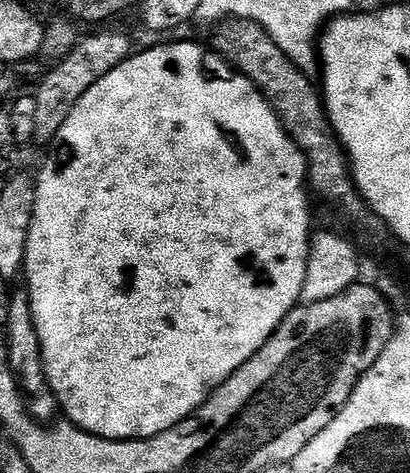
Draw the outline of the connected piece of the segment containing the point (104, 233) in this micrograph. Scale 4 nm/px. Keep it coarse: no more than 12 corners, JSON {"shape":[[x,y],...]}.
{"shape":[[194,42],[36,174],[65,421],[191,417],[302,302],[306,158]]}

